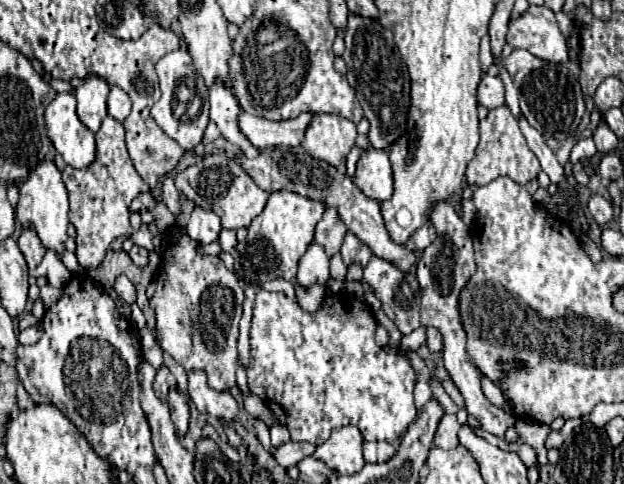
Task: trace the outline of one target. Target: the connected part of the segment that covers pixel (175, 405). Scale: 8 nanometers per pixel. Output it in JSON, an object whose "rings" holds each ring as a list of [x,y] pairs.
{"rings":[[[171,390],[169,396],[167,396],[167,404],[169,404],[169,410],[171,410],[173,424],[175,424],[175,434],[185,436],[187,426],[189,426],[189,408],[187,408],[185,396],[179,394],[177,390]]]}

